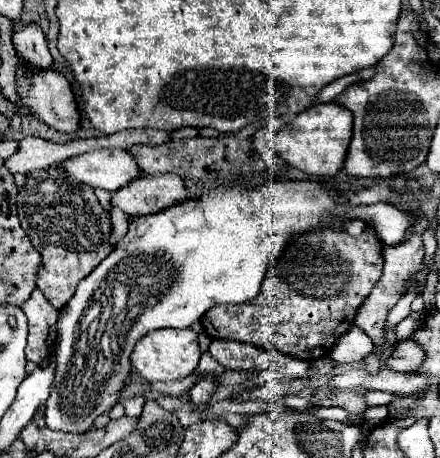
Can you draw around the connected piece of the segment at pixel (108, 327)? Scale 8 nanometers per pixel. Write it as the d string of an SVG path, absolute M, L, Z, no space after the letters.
M283 180L283 182L273 182L273 184L265 184L257 190L243 190L239 186L235 188L215 188L215 190L203 190L203 196L197 198L197 200L189 200L189 202L183 202L183 204L177 204L177 206L171 206L163 212L157 212L157 214L151 214L151 216L139 216L139 218L133 218L131 224L129 224L129 232L125 234L123 240L117 242L115 250L111 252L111 256L107 256L85 280L79 282L77 286L77 292L75 296L71 298L71 302L67 306L63 306L59 310L59 336L57 336L57 346L55 346L55 360L57 360L57 368L55 368L55 382L51 386L51 396L45 404L45 420L47 420L47 426L51 430L61 430L61 432L73 432L73 434L85 434L89 430L93 430L93 424L95 424L95 418L101 416L101 414L109 414L111 408L119 402L119 392L125 388L129 376L131 376L131 352L135 348L135 344L151 330L157 330L157 328L189 328L193 322L197 322L209 308L217 306L217 304L241 304L241 302L249 302L253 300L259 290L261 290L261 284L265 280L265 274L267 274L267 268L269 268L269 262L273 260L275 252L283 250L283 246L295 236L295 234L301 234L301 232L307 232L307 230L313 230L315 226L333 226L333 228L341 228L345 222L349 220L363 220L367 224L371 224L377 232L377 236L387 244L387 246L397 246L399 242L405 242L407 240L407 234L413 230L413 222L415 218L411 216L411 212L401 212L399 208L395 206L389 206L389 204L383 204L379 202L377 206L359 206L359 208L345 208L345 206L337 206L337 194L333 190L325 190L325 186L317 184L317 182L291 182L291 180Z

